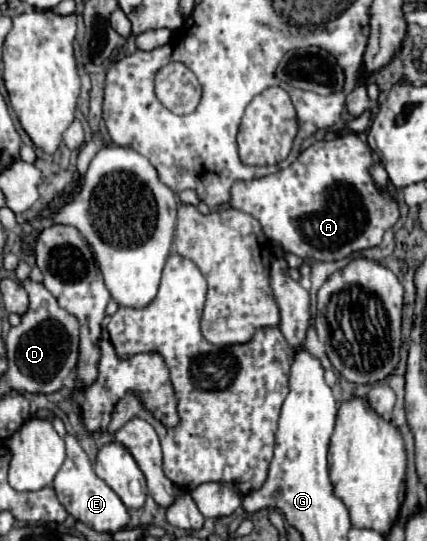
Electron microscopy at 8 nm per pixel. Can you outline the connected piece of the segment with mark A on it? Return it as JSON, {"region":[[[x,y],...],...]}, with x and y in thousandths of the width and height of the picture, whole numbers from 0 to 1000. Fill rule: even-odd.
{"region":[[[808,246],[808,250],[794,250],[789,257],[780,261],[742,261],[733,264],[728,272],[719,272],[714,279],[705,279],[705,287],[696,290],[696,298],[686,298],[677,309],[639,320],[639,323],[625,323],[616,331],[588,331],[588,338],[550,338],[550,346],[541,346],[541,368],[536,368],[536,379],[555,390],[574,390],[583,397],[593,397],[611,420],[616,420],[616,431],[621,438],[639,449],[639,453],[658,453],[672,468],[686,468],[714,482],[789,482],[789,479],[808,479],[817,475],[822,468],[831,464],[845,464],[845,460],[864,460],[864,457],[878,457],[892,449],[897,434],[906,423],[916,423],[930,405],[934,405],[934,379],[925,372],[925,364],[906,353],[906,349],[888,349],[864,320],[869,312],[869,301],[874,301],[874,283],[864,275],[859,264],[850,264],[831,246]]]}

